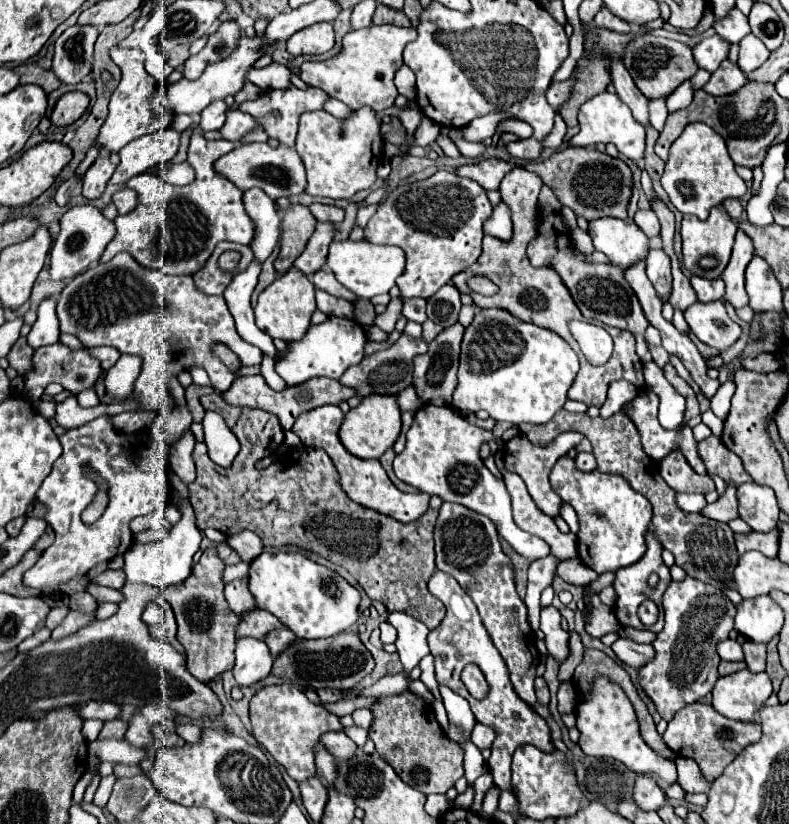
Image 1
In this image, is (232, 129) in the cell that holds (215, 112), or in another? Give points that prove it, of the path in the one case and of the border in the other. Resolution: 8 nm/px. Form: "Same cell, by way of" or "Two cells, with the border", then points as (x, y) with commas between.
Two cells, with the border (208, 135), (210, 131), (220, 130), (222, 128), (222, 125), (226, 122), (226, 111), (229, 108)

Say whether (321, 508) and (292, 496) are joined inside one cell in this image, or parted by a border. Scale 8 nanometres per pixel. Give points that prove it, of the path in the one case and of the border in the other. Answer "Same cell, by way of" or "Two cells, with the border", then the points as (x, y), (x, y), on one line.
Same cell, by way of (307, 506)

